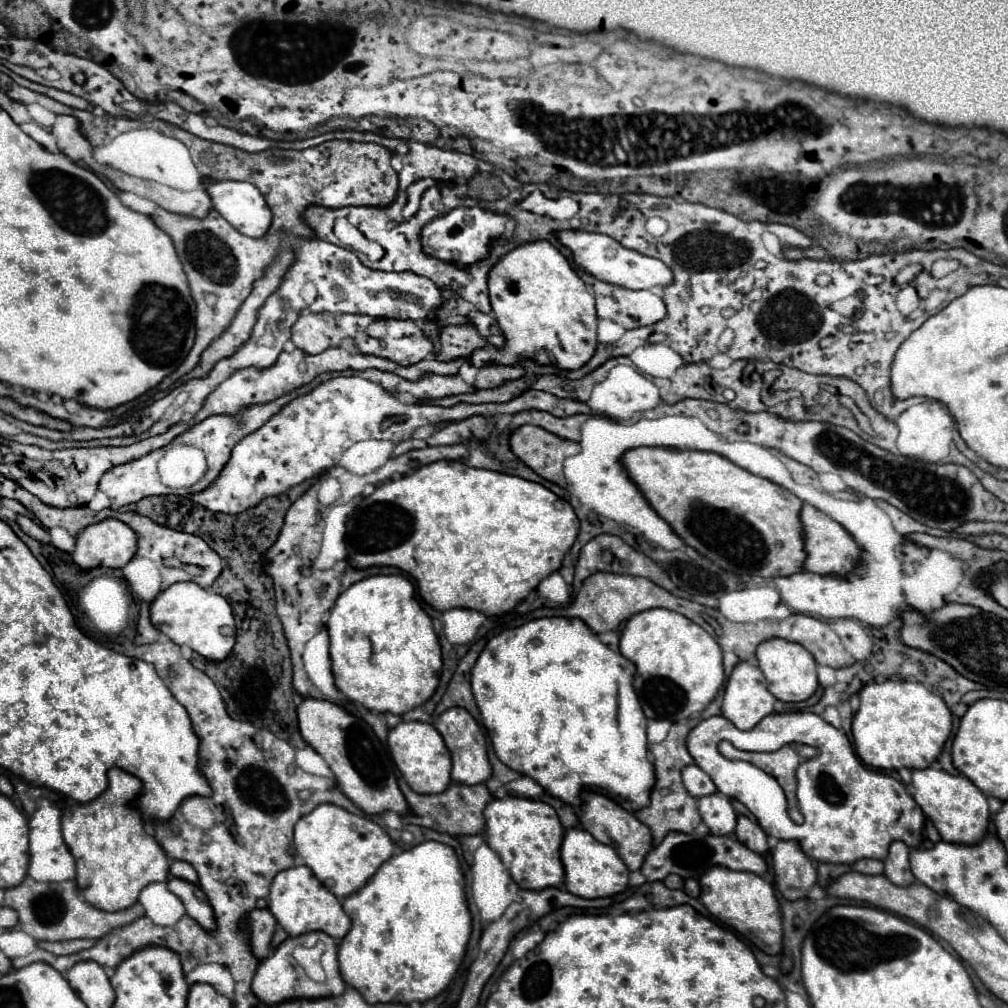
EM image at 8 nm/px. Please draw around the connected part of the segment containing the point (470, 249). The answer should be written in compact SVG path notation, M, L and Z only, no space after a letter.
M457 207L449 213L433 219L429 225L425 225L425 229L421 231L423 249L431 257L453 263L457 267L467 267L489 255L491 239L503 235L507 221L509 221L507 215L497 215L497 213L485 211L481 207Z

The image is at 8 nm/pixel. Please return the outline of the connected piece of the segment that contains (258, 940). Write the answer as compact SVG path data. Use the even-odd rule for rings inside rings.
M255 909L253 913L249 913L247 927L249 927L249 933L253 933L251 945L253 945L255 957L265 959L269 955L269 945L271 945L275 925L277 921L269 909Z

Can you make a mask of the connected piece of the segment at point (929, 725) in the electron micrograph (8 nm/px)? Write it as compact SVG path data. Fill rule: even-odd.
M917 681L867 683L859 691L861 707L855 713L851 735L860 760L875 769L925 769L931 765L947 737L951 736L951 711L939 693Z

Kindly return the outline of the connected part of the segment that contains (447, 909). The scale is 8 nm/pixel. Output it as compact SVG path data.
M425 841L385 861L377 873L355 893L343 899L353 927L339 945L339 969L345 983L355 987L369 1003L429 1001L437 997L457 973L471 937L471 913L465 895L465 875L453 847Z

